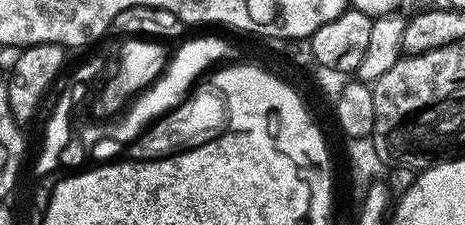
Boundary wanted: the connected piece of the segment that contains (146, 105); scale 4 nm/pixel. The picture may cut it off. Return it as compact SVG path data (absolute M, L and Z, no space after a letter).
M203 35L200 39L191 39L188 43L181 44L176 51L173 51L170 58L168 58L167 65L162 72L163 83L154 83L143 91L142 94L138 96L139 107L135 107L135 111L129 107L126 108L131 113L131 119L120 118L115 124L110 124L110 126L106 128L106 135L101 137L89 150L90 158L95 161L118 160L121 155L121 147L118 147L115 143L120 143L120 145L132 143L133 140L136 139L145 128L150 127L160 115L166 115L172 105L183 102L192 88L194 88L212 68L222 64L224 60L226 60L223 58L225 58L230 51L230 45L227 44L225 40L218 39L215 35Z

